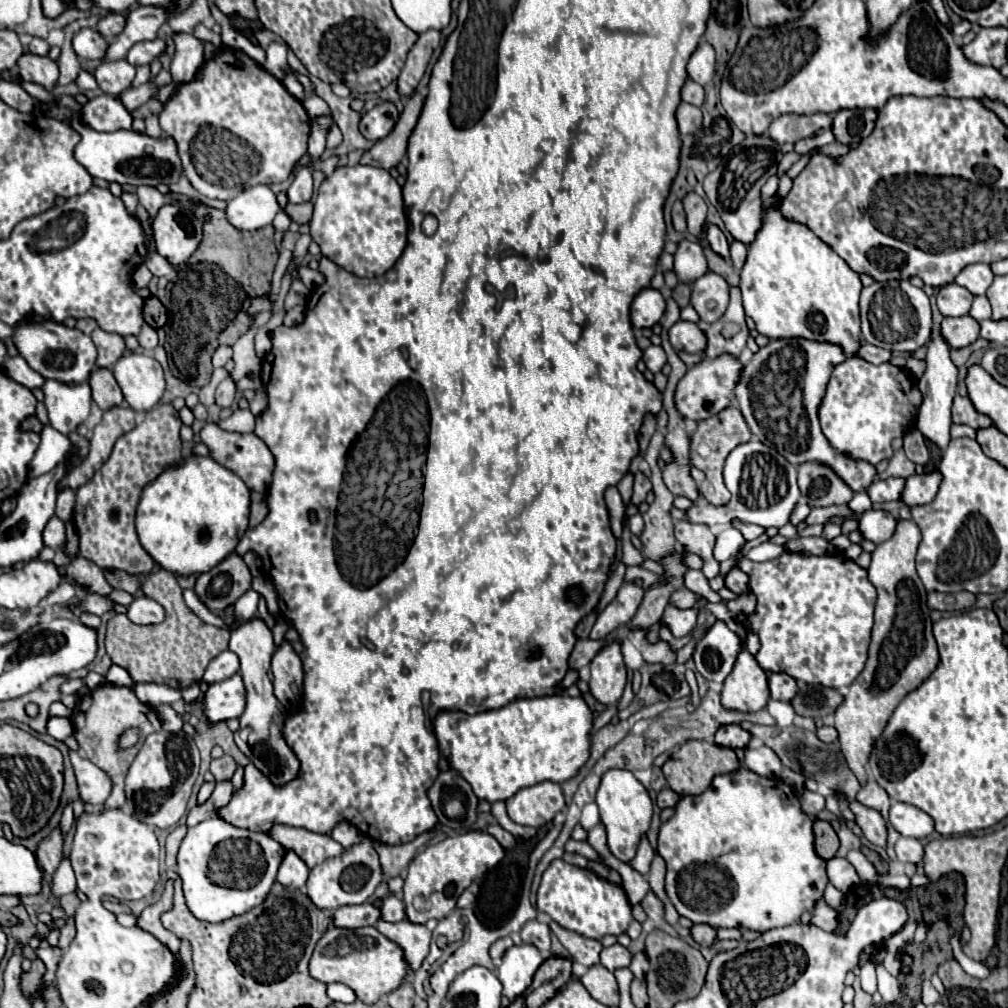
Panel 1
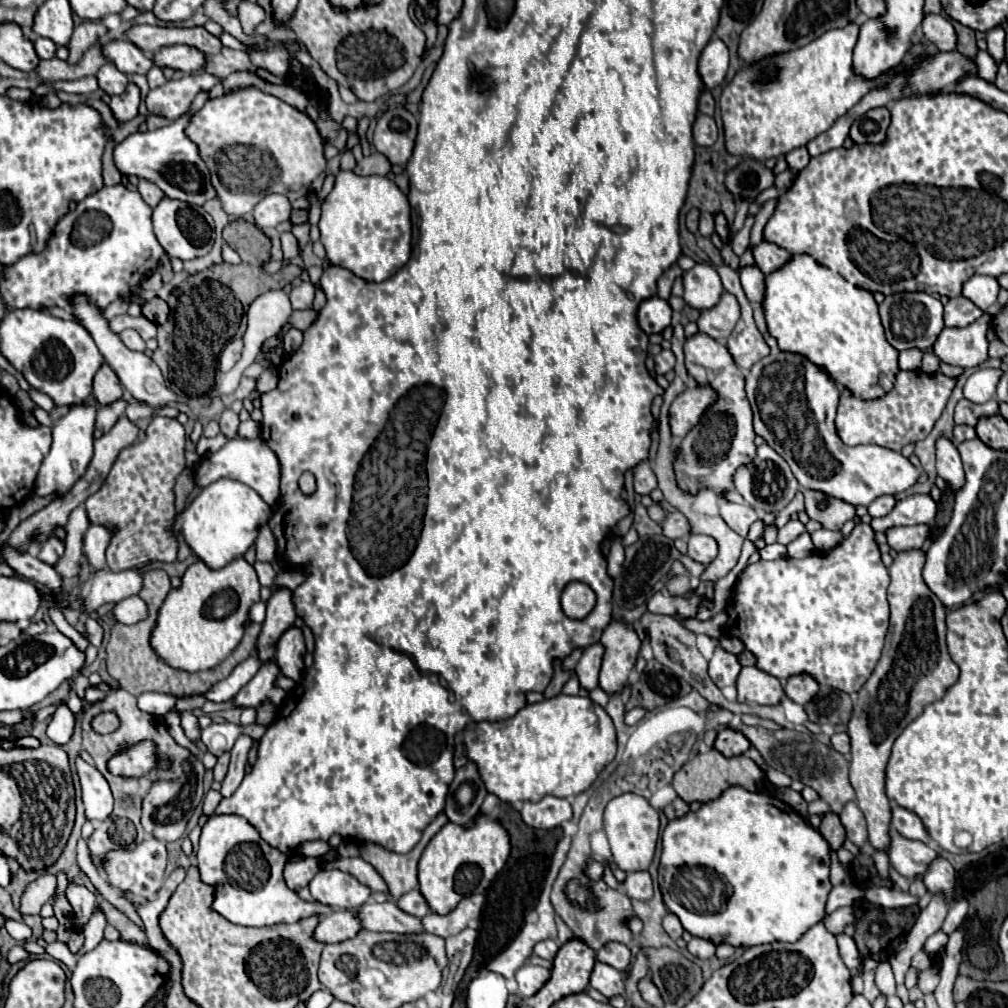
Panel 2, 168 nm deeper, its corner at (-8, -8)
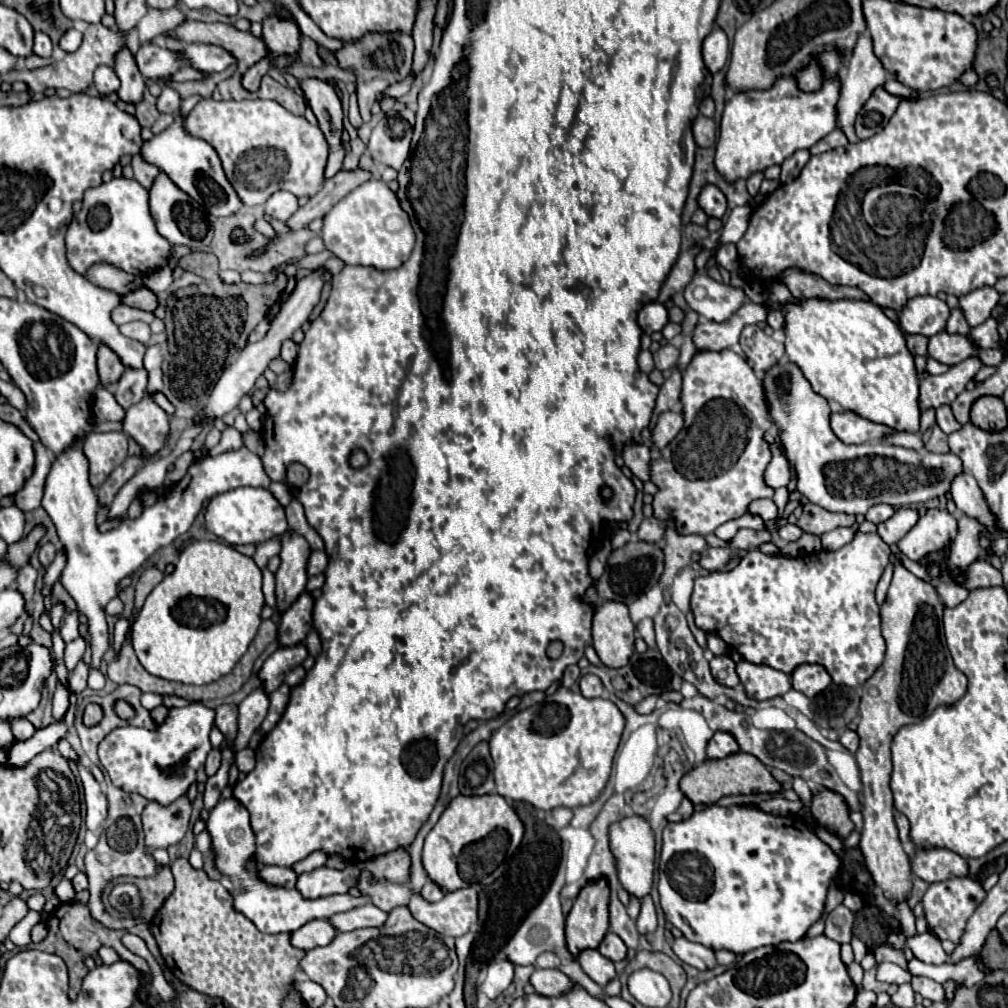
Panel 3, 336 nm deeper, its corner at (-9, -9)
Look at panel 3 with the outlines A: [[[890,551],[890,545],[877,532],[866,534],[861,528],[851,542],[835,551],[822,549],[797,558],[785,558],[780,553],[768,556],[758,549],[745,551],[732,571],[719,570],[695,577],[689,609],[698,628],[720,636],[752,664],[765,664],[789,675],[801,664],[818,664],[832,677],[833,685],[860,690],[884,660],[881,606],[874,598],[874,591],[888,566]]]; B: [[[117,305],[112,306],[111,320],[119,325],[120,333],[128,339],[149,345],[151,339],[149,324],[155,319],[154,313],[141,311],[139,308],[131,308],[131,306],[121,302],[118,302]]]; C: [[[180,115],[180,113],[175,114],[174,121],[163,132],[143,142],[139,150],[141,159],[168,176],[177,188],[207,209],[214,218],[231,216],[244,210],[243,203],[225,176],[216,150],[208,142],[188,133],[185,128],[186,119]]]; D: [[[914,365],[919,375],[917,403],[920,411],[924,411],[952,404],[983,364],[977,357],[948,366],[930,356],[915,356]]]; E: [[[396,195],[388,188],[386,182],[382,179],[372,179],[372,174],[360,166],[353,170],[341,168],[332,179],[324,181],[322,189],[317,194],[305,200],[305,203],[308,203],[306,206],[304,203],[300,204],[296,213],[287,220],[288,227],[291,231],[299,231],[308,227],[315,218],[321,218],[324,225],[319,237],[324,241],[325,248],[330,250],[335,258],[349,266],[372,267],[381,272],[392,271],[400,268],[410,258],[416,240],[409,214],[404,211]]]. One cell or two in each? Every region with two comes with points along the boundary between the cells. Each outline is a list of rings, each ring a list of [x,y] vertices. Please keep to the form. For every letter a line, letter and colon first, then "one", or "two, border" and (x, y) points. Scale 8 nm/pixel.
A: one
B: two, border (148, 324), (143, 321), (134, 320), (119, 325)
C: one
D: two, border (926, 358), (924, 370), (929, 374), (937, 375), (944, 373), (950, 366)
E: two, border (371, 179), (367, 179), (344, 195), (323, 218)

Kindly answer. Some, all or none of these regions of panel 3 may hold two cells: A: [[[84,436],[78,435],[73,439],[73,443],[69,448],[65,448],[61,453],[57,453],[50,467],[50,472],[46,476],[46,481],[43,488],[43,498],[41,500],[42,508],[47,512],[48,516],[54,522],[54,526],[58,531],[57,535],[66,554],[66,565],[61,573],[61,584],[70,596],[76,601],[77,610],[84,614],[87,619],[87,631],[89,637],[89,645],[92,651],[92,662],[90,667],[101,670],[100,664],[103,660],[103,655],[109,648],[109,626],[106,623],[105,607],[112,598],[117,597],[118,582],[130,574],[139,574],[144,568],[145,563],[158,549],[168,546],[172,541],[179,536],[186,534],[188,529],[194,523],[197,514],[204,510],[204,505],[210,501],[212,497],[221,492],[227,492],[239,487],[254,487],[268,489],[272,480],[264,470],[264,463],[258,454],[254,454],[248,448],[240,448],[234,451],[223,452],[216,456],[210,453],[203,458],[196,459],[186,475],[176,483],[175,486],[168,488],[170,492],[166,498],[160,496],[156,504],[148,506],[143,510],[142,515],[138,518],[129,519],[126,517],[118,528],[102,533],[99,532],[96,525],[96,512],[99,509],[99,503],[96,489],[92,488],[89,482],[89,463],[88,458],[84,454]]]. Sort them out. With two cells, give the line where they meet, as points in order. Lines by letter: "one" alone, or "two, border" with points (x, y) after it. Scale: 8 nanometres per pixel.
A: one

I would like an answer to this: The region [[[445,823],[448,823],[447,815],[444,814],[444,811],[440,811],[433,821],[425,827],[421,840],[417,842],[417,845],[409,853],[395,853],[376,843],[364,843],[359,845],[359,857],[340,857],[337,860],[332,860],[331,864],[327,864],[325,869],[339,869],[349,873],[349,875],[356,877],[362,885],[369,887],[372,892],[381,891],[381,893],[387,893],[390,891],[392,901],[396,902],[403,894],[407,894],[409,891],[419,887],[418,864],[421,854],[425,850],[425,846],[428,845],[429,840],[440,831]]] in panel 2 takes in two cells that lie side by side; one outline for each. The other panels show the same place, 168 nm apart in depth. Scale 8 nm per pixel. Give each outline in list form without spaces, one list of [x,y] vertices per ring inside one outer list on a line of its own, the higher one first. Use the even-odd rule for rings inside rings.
[[[440,811],[433,821],[425,827],[421,840],[409,853],[400,854],[388,851],[376,843],[359,845],[359,856],[375,867],[375,870],[387,882],[392,901],[398,901],[403,894],[419,887],[418,864],[421,854],[429,840],[440,831],[445,823],[448,823],[447,815],[444,814],[444,811]]]
[[[340,857],[337,860],[332,860],[331,864],[327,864],[325,869],[339,869],[349,875],[353,875],[361,882],[362,885],[369,887],[372,892],[387,893],[389,891],[387,882],[379,875],[375,867],[367,863],[365,859],[359,857]]]

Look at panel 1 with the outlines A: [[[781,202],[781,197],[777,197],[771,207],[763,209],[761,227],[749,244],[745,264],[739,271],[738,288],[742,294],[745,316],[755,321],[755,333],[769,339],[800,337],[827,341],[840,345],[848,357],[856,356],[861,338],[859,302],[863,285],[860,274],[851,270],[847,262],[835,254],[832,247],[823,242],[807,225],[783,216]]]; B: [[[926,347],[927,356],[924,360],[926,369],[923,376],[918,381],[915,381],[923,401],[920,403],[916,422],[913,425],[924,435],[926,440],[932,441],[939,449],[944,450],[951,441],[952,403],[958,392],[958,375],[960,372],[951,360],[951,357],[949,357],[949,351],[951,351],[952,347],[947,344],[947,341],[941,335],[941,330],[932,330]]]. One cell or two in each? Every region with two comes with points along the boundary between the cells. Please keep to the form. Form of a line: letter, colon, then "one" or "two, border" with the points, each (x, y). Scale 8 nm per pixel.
A: one
B: one

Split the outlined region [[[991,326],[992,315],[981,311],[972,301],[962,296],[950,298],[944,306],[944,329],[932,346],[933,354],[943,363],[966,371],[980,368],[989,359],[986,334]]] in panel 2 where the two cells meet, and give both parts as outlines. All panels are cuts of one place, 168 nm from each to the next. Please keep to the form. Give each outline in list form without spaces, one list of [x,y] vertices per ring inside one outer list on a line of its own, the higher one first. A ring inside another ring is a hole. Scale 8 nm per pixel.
[[[959,296],[950,298],[944,306],[944,328],[963,328],[983,315],[983,311],[969,299]]]
[[[983,315],[967,327],[944,328],[932,346],[933,354],[943,363],[966,371],[982,367],[987,355],[987,330],[992,326],[992,315]]]

